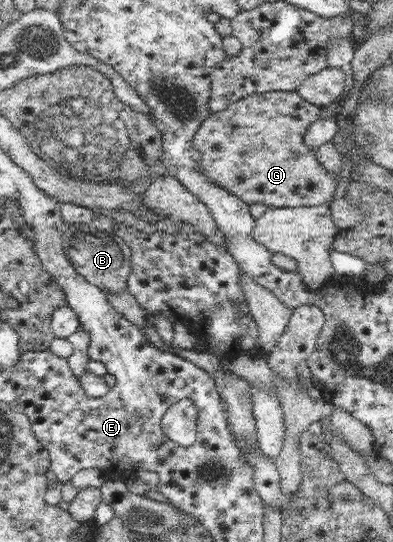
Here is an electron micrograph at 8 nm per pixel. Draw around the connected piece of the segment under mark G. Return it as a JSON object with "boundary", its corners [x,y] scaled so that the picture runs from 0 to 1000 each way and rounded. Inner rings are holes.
{"boundary":[[[753,168],[743,170],[679,170],[679,172],[646,172],[639,177],[621,179],[595,190],[588,190],[565,201],[565,205],[537,207],[529,216],[514,225],[514,231],[506,231],[504,242],[499,242],[489,266],[501,279],[509,279],[514,286],[511,308],[509,314],[545,336],[550,341],[565,343],[570,349],[580,349],[590,360],[611,365],[611,369],[626,373],[631,378],[641,375],[669,375],[692,384],[710,382],[763,382],[763,380],[799,380],[819,378],[832,375],[845,367],[850,360],[850,351],[860,341],[860,323],[845,323],[835,319],[835,314],[804,295],[804,275],[794,277],[779,271],[774,266],[774,247],[779,238],[794,227],[794,231],[812,229],[819,221],[814,218],[814,203],[819,196],[789,190],[786,186],[774,185]]]}

